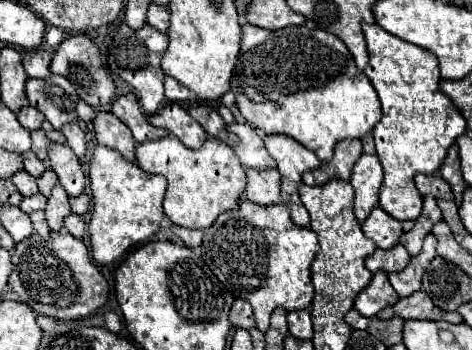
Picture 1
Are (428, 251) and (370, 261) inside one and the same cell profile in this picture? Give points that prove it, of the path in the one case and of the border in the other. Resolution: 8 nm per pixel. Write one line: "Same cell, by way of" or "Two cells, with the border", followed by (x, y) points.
Two cells, with the border (388, 275), (393, 272), (401, 272), (401, 270), (404, 270), (405, 266), (407, 266), (407, 264), (409, 263), (409, 260), (411, 260), (411, 256)

